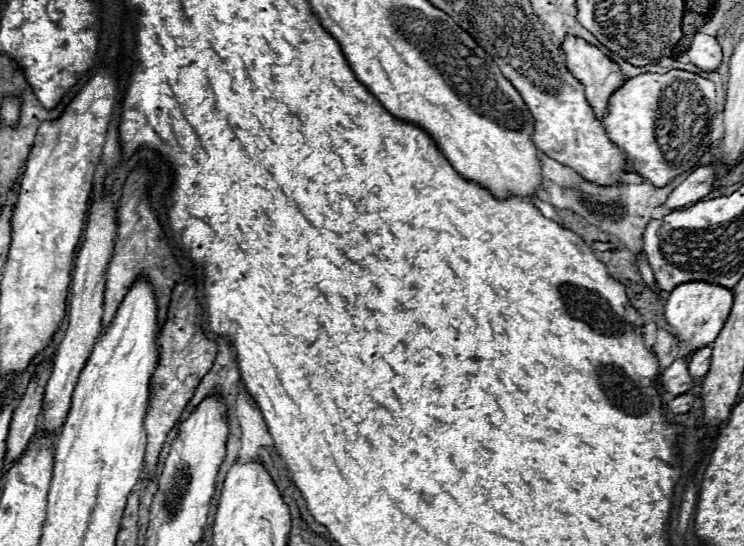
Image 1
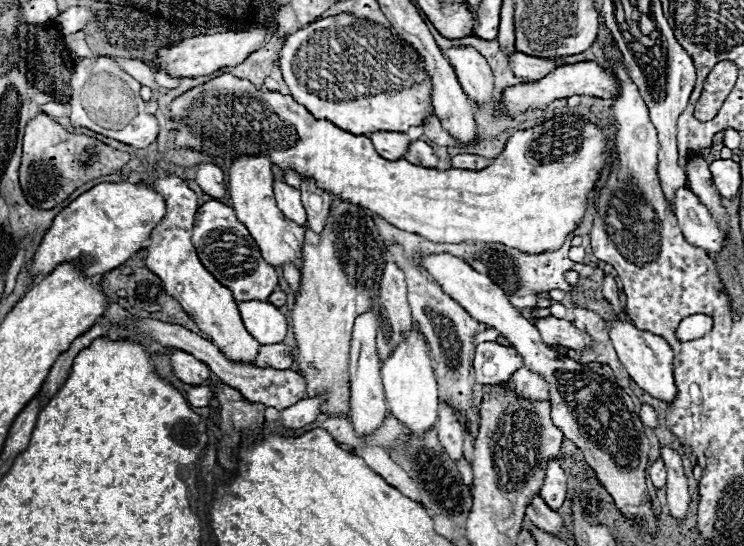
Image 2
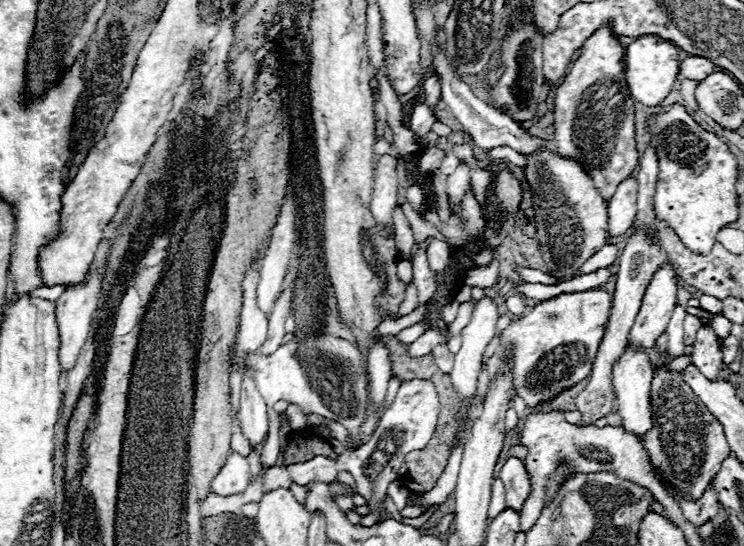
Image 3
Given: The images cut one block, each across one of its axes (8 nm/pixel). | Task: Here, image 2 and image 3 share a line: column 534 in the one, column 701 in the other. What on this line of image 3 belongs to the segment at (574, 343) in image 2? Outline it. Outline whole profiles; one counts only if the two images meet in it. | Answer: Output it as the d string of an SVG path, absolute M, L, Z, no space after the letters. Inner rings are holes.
M686 314L684 318L684 344L694 344L696 332L702 328L702 320L698 316Z

